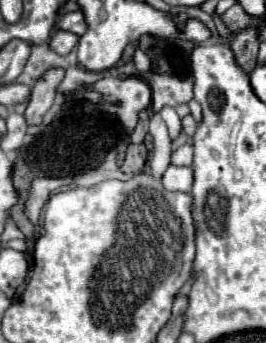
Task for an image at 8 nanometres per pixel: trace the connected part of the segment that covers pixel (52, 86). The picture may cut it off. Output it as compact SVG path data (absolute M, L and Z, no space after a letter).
M48 68L36 80L36 84L32 86L32 98L30 98L28 108L24 112L24 118L26 118L28 124L38 124L42 120L42 116L50 110L62 80L64 80L64 70L62 68Z

